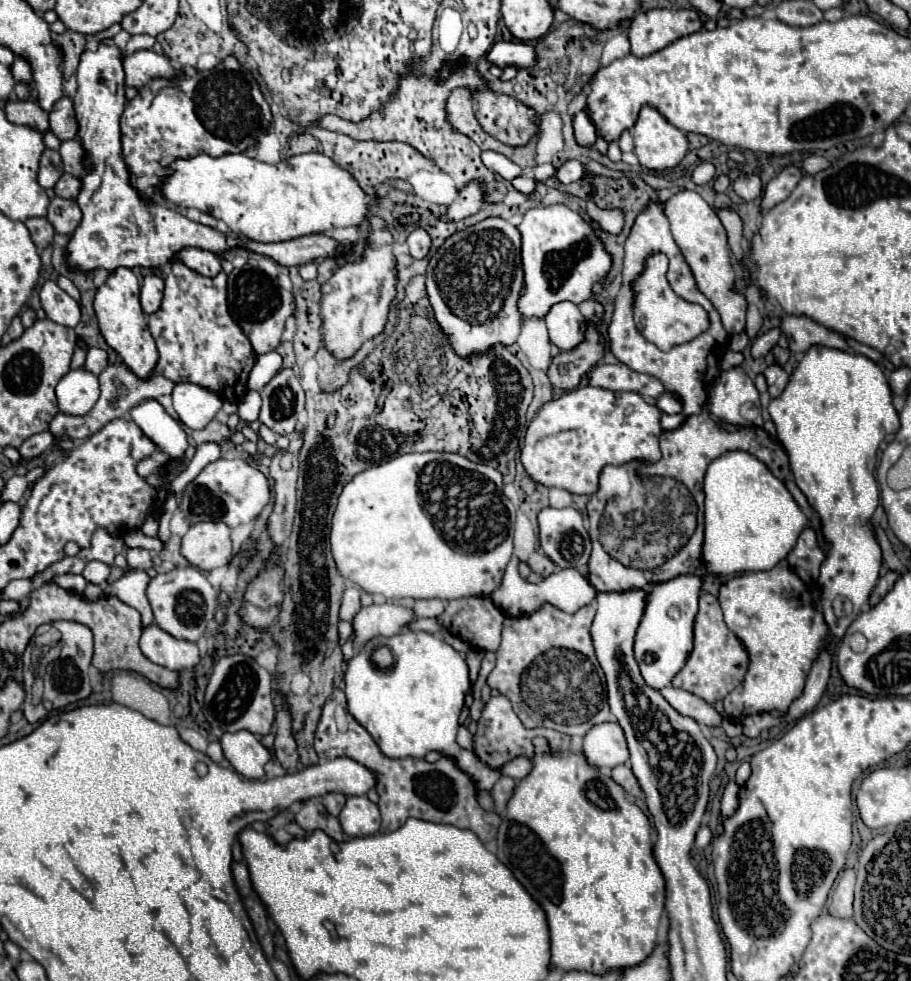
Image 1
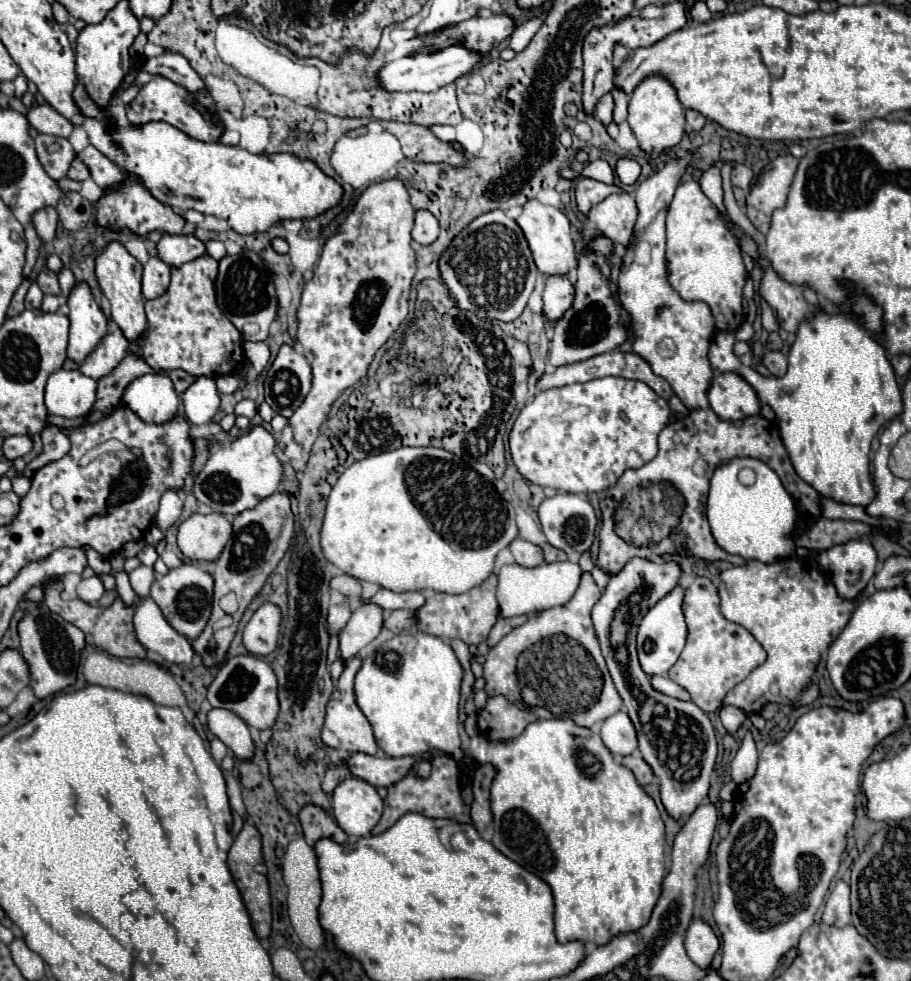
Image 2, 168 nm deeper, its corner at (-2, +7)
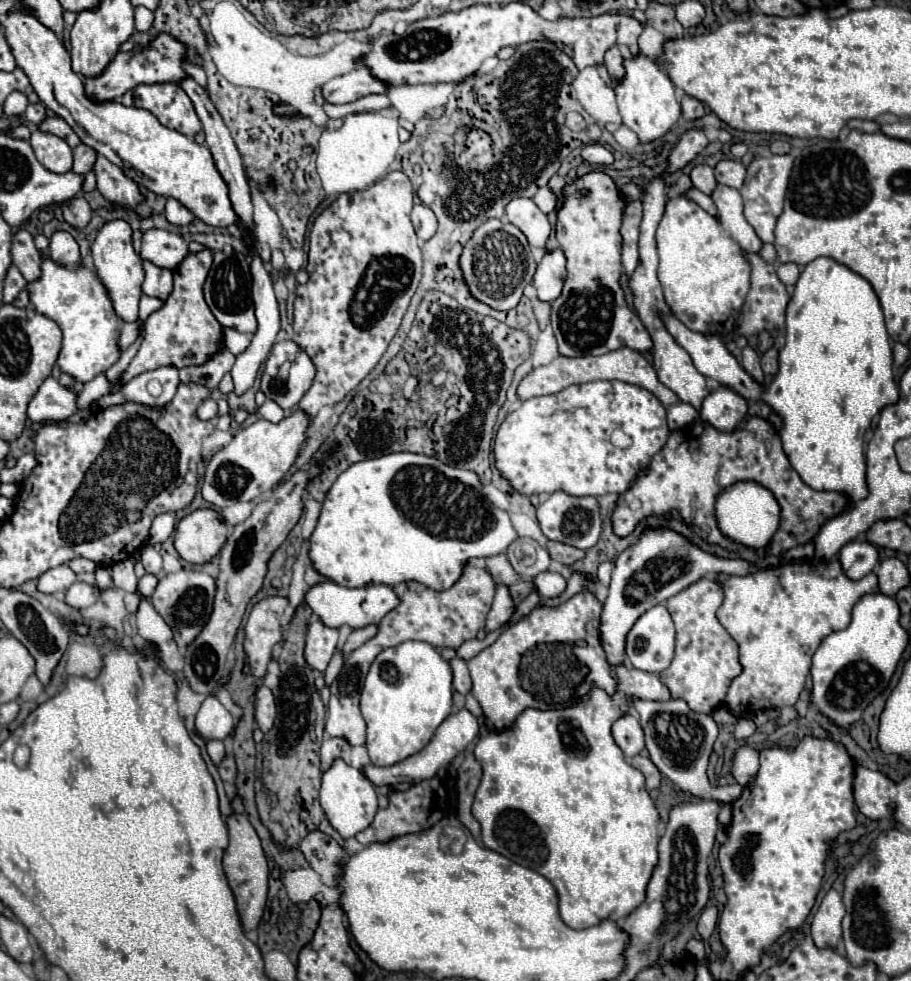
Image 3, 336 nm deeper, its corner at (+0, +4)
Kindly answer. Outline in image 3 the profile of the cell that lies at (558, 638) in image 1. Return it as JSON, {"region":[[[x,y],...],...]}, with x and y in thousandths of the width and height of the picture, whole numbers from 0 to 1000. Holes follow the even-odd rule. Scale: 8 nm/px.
{"region":[[[639,602],[610,619],[599,619],[599,617],[586,619],[573,633],[553,641],[538,660],[533,660],[520,672],[514,674],[518,690],[516,706],[523,710],[531,729],[540,735],[544,745],[560,741],[562,735],[577,721],[586,723],[621,721],[634,715],[639,708],[643,708],[650,698],[656,698],[665,706],[676,704],[676,692],[672,688],[672,680],[665,674],[665,666],[659,657],[659,625],[661,625],[661,615],[645,602]]]}

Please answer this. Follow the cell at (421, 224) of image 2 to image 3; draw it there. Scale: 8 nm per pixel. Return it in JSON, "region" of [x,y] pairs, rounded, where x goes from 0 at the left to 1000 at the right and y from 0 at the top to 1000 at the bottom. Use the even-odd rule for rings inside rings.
{"region":[[[457,207],[457,209],[452,211],[450,223],[452,223],[452,229],[454,229],[454,233],[457,233],[457,240],[459,240],[461,244],[465,244],[465,246],[472,244],[472,242],[479,238],[479,233],[481,233],[479,219],[476,219],[474,213],[468,211],[468,209]]]}

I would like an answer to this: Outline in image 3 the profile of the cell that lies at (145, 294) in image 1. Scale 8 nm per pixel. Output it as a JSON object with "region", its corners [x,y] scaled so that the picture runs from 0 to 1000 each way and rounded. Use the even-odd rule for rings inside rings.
{"region":[[[158,266],[158,278],[160,278],[160,282],[156,288],[156,297],[165,303],[182,305],[189,297],[189,276],[171,272],[165,266]]]}

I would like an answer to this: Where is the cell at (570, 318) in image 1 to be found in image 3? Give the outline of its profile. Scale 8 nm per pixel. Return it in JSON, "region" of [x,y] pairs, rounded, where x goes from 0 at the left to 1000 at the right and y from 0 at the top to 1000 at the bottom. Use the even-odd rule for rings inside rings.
{"region":[[[599,254],[595,266],[588,272],[586,278],[586,293],[591,297],[591,303],[595,307],[608,307],[615,297],[617,288],[621,284],[621,262],[617,254]]]}

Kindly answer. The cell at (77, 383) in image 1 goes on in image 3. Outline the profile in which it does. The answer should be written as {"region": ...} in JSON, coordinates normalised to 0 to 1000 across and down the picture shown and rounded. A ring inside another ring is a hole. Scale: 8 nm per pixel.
{"region":[[[53,384],[40,399],[37,407],[33,407],[29,421],[35,431],[44,431],[48,427],[68,429],[79,425],[83,419],[83,401],[68,394],[59,384]]]}

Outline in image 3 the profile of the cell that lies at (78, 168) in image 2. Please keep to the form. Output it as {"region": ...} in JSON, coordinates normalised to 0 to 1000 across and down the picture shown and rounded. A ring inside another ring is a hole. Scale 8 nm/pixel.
{"region":[[[92,146],[86,148],[81,152],[81,170],[79,170],[79,174],[86,176],[86,178],[94,178],[97,174],[101,174],[105,160],[108,160],[108,156],[101,150],[97,150]]]}

